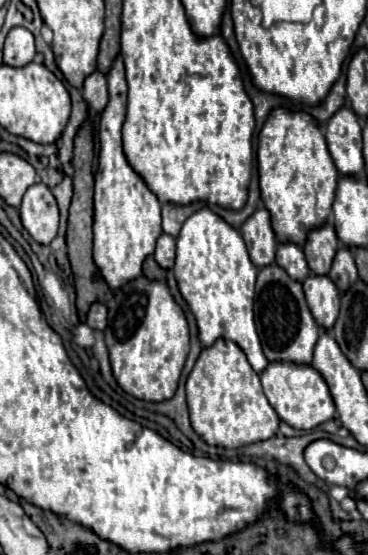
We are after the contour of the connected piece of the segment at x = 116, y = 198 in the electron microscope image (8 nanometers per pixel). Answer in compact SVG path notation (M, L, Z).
M118 57L108 73L110 101L100 115L98 169L94 177L94 245L92 257L100 275L110 289L120 289L142 273L142 263L154 253L156 239L162 235L162 217L158 197L144 185L140 175L128 165L122 149L122 125L126 113L128 85L124 79L124 63Z

